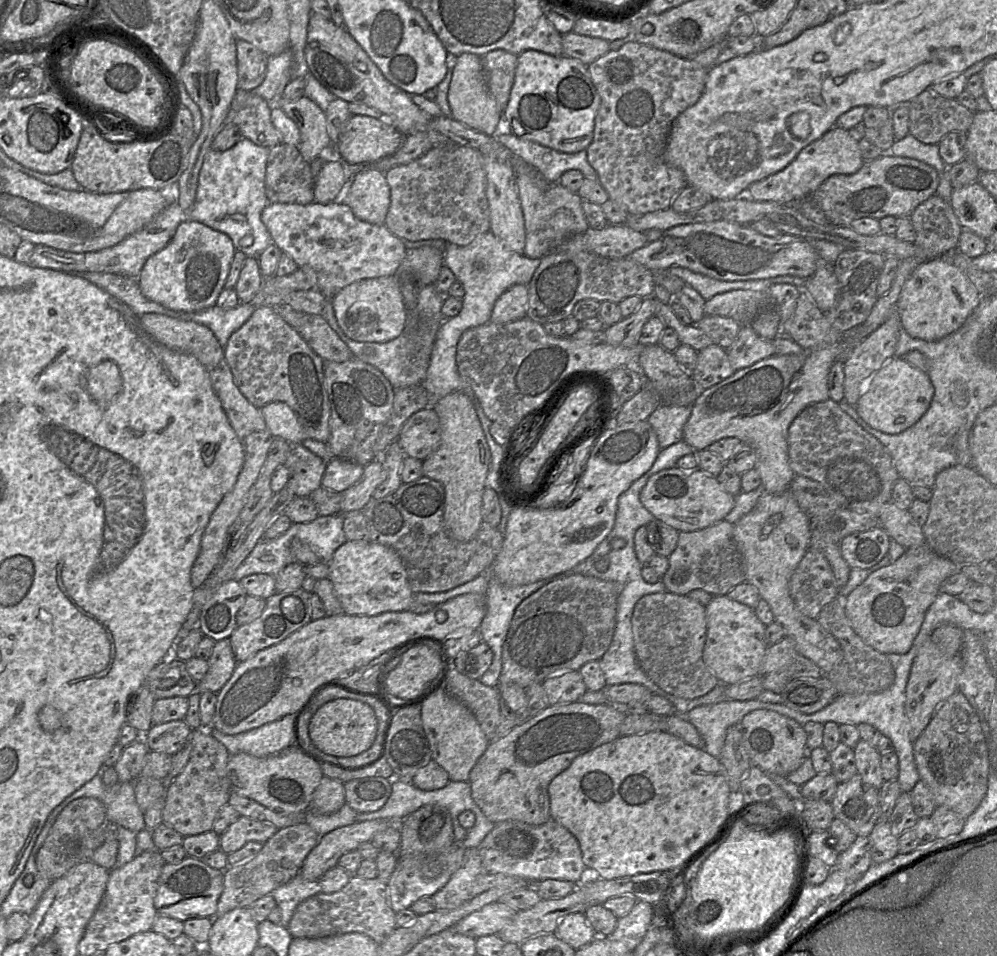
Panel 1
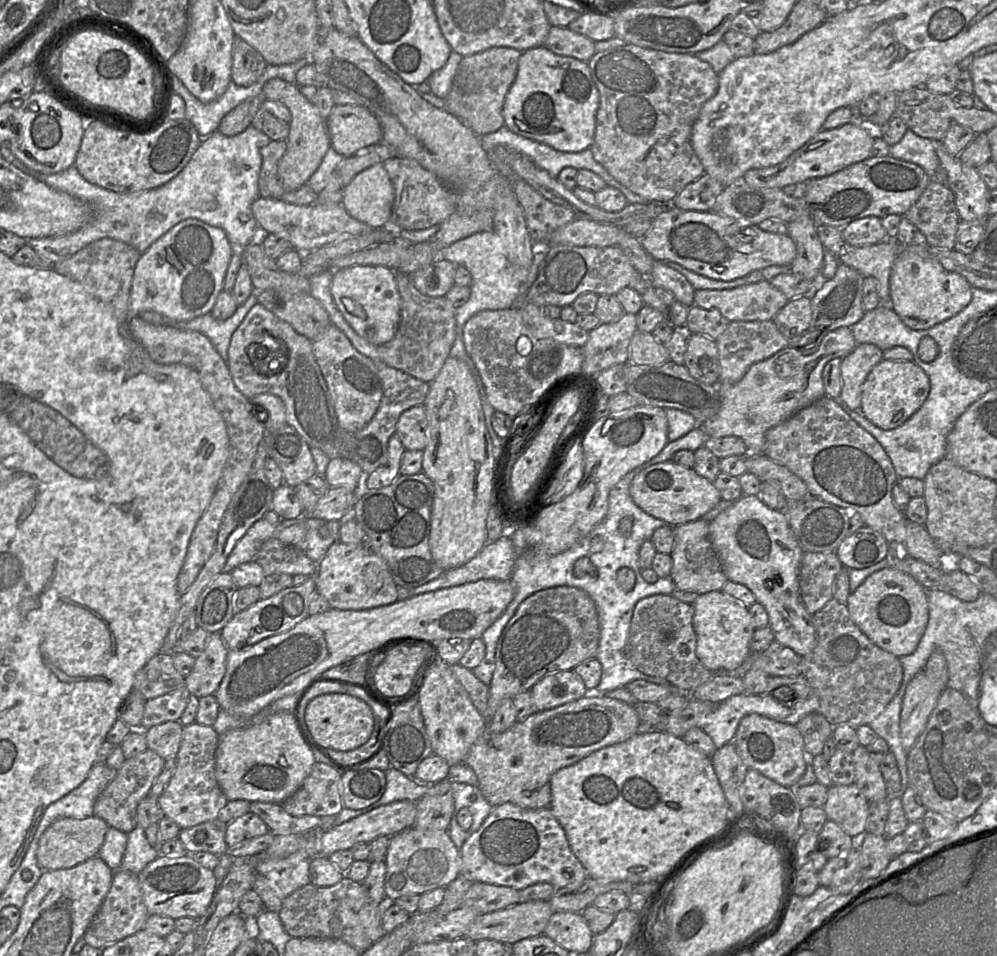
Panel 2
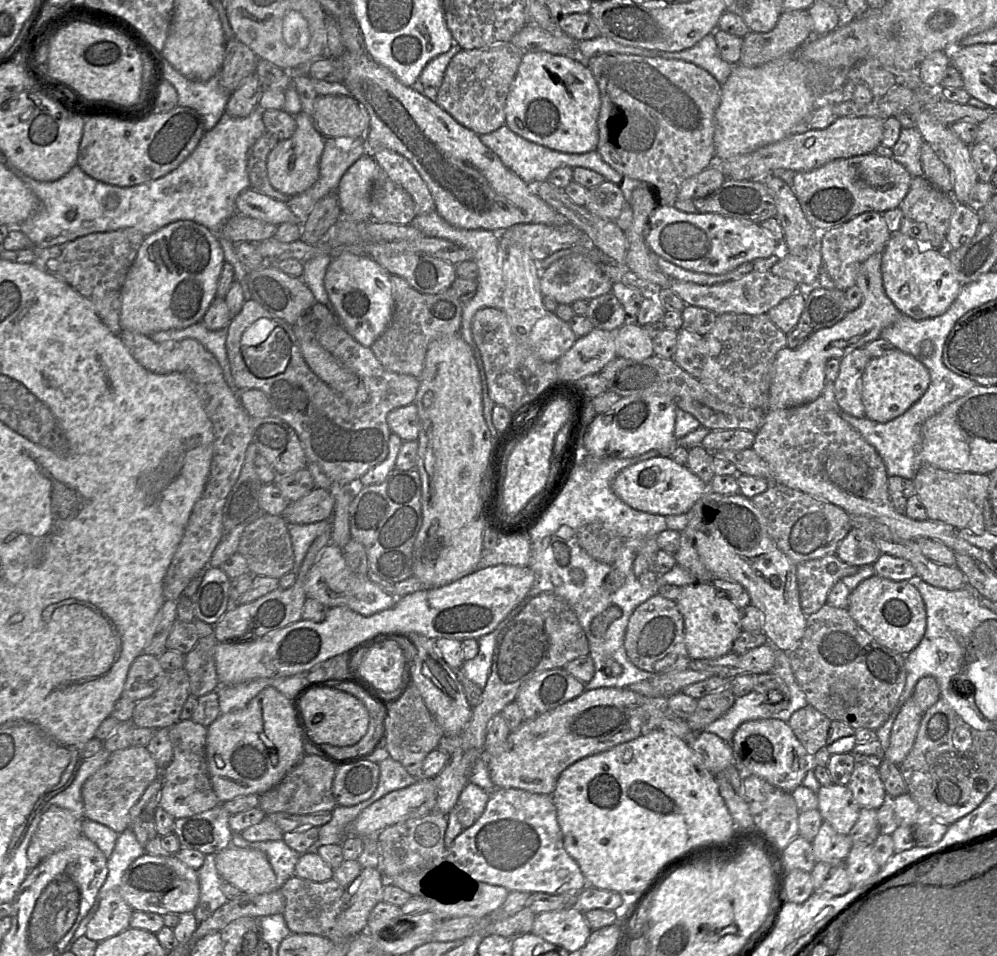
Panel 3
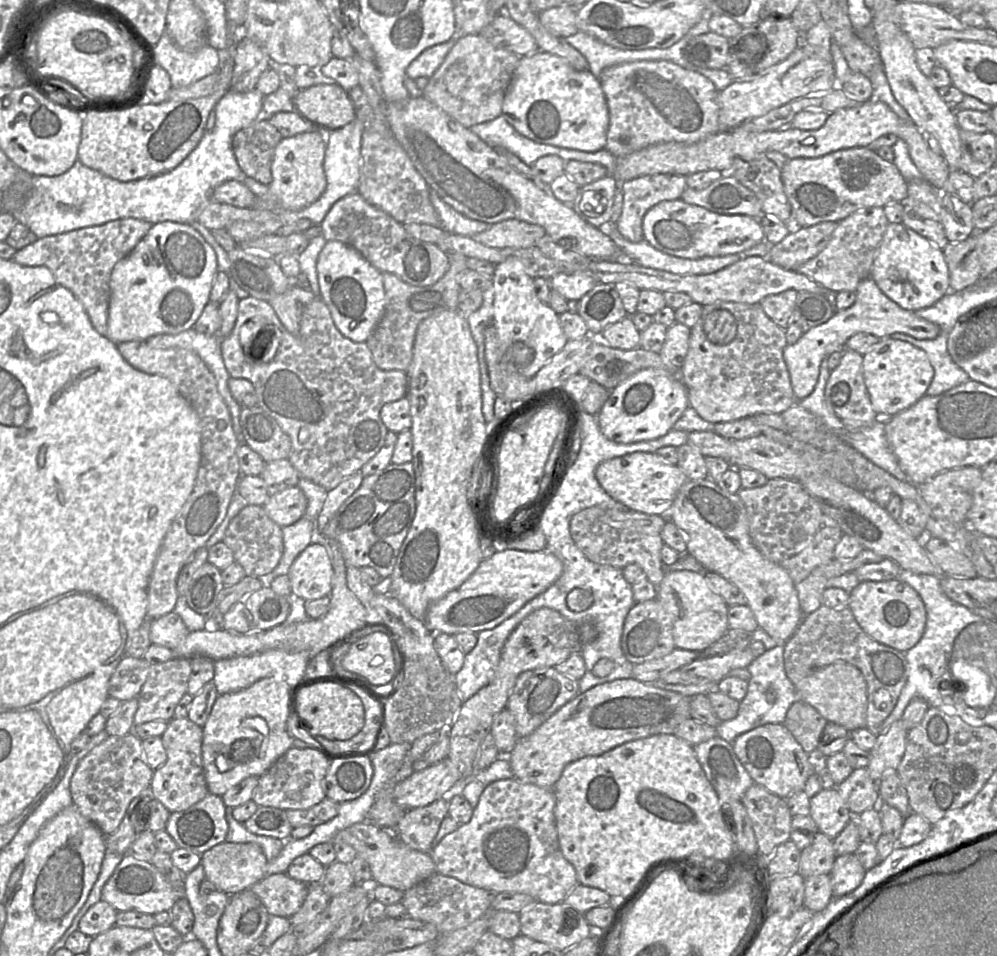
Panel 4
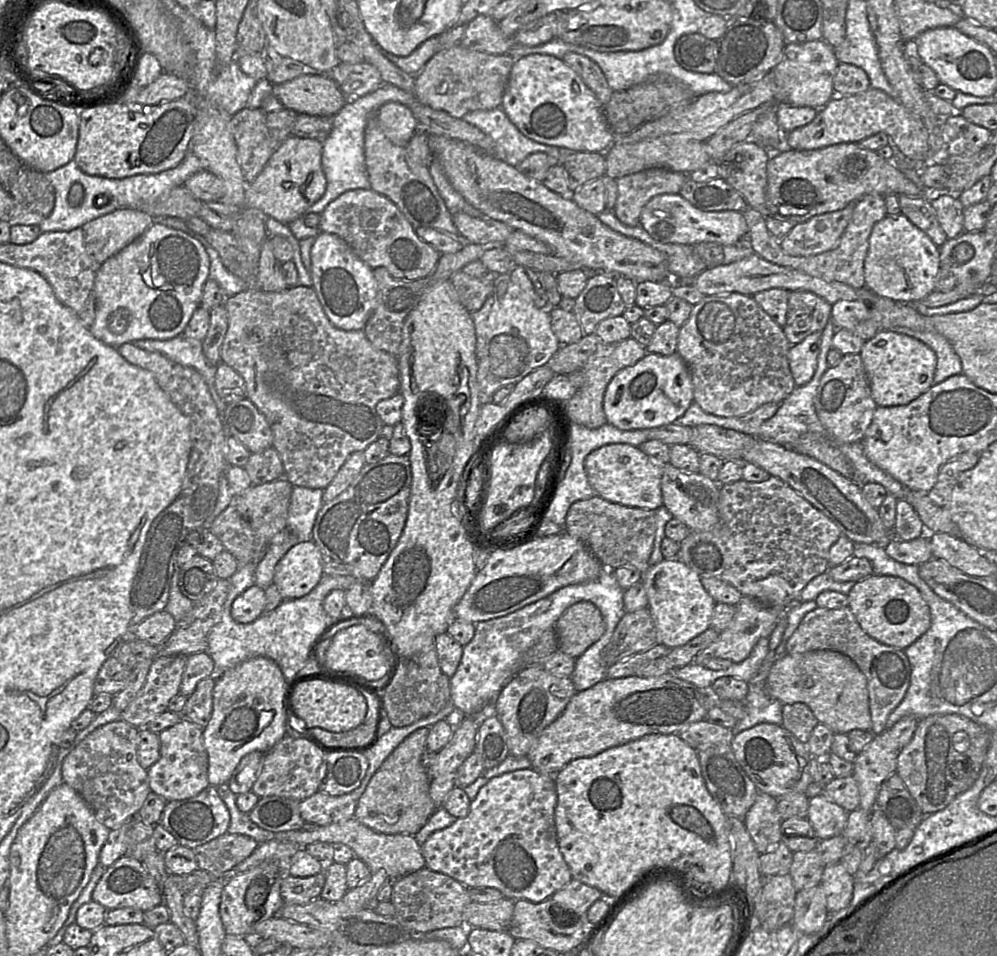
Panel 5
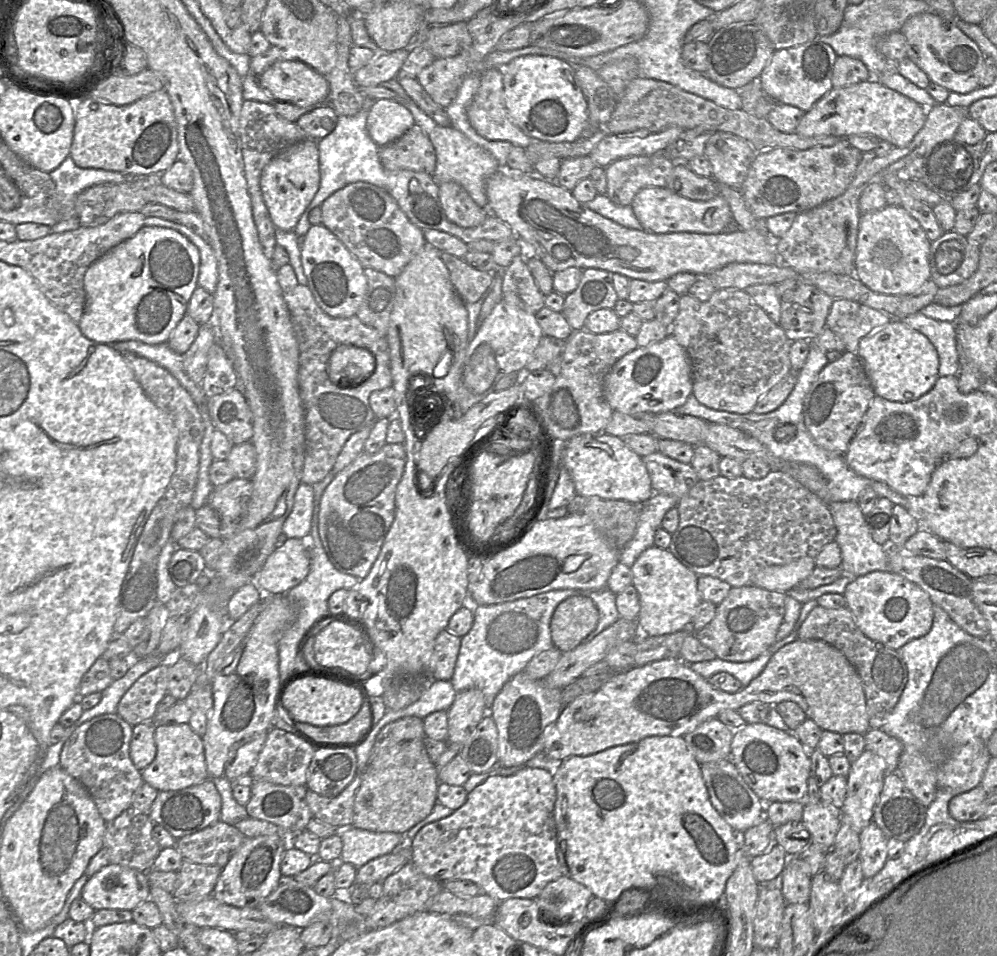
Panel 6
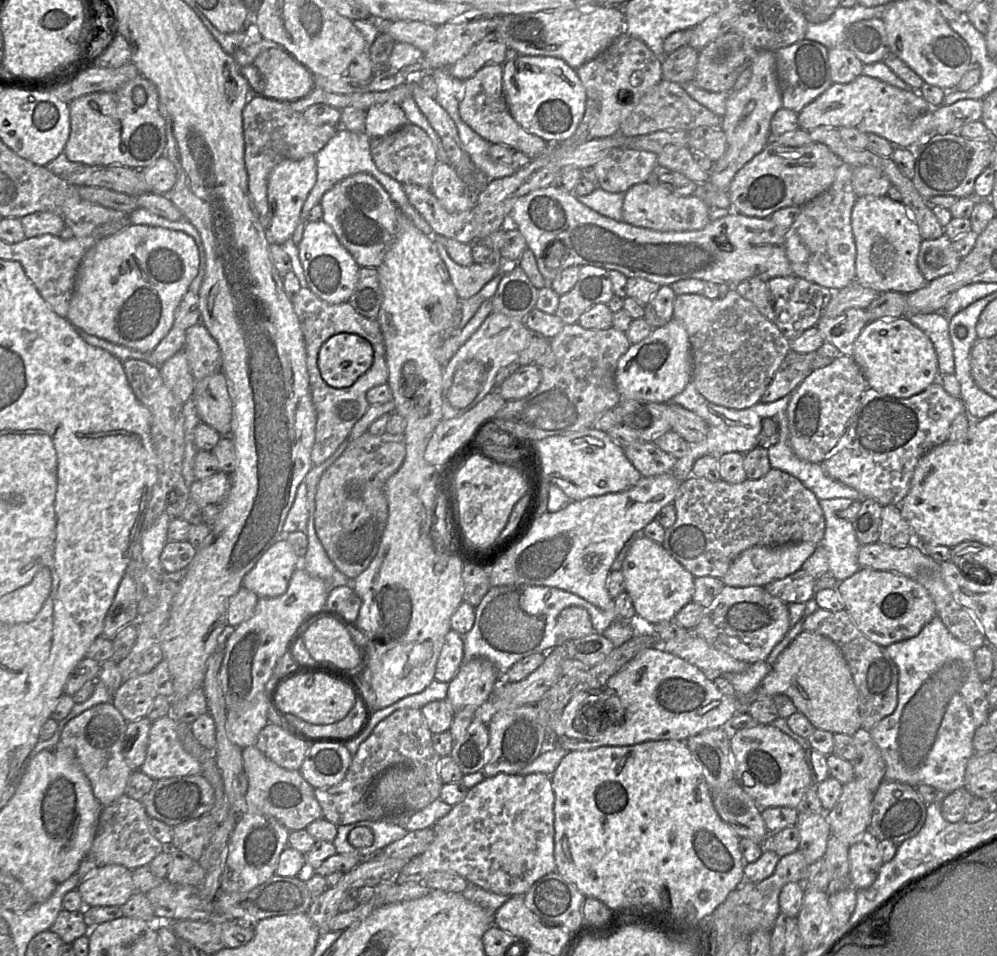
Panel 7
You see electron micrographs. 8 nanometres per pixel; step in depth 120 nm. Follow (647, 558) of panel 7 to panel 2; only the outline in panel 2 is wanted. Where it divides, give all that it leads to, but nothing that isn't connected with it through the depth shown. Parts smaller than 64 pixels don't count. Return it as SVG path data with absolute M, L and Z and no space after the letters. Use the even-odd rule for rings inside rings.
M722 590L698 595L693 608L696 655L701 663L713 673L736 670L751 654L750 642L755 628L748 608Z

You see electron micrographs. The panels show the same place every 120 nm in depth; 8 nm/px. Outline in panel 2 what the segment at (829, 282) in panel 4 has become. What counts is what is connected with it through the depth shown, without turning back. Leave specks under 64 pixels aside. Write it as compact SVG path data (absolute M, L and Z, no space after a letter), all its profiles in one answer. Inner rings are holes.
M876 216L854 220L842 228L841 232L847 243L857 247L874 245L887 237L881 218Z

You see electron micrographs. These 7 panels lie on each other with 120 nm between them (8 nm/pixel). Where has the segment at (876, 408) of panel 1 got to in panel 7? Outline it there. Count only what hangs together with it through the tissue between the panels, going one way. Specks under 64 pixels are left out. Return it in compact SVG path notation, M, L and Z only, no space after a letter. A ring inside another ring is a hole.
M907 317L869 322L854 342L852 357L861 368L868 387L895 398L910 398L939 378L938 358L929 337Z

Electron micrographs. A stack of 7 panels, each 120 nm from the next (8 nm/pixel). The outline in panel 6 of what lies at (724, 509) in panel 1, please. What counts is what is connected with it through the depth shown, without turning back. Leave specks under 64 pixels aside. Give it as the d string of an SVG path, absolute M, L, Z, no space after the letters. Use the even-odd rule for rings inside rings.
M605 431L581 434L568 440L564 448L564 467L580 496L644 503L655 493L643 458L633 452L621 437Z

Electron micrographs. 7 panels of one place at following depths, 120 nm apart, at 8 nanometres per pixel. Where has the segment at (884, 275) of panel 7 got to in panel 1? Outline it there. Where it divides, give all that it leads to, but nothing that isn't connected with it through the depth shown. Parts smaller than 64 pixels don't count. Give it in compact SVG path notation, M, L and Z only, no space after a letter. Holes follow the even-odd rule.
M945 258L920 264L900 292L896 309L903 330L913 338L936 341L958 330L978 307L981 296L966 275Z

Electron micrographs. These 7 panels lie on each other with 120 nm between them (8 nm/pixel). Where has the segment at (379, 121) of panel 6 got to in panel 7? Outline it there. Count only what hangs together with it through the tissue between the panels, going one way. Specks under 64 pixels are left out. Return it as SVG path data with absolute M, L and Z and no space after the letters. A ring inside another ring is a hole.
M384 103L366 111L365 133L369 138L387 135L408 123L400 105Z

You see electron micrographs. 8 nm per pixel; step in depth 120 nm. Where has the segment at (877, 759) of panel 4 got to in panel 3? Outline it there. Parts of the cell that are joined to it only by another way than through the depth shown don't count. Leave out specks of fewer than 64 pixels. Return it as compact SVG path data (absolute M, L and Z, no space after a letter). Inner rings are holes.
M911 696L902 706L892 726L890 742L885 750L884 758L900 765L912 749L923 711Z

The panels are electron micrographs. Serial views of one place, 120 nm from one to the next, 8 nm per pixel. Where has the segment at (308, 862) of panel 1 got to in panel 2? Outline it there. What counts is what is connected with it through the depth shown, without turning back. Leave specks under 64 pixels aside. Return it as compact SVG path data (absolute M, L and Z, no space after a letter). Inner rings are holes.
M409 800L394 801L386 805L379 806L371 811L345 821L339 825L324 831L319 855L329 857L338 850L351 849L360 842L370 843L379 836L391 837L405 828L414 824L416 817L416 802Z

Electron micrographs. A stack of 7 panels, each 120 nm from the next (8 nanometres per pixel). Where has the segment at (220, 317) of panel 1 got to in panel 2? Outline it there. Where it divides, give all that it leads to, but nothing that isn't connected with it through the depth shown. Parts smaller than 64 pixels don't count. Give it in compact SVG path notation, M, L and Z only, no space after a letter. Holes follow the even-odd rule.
M256 292L252 293L242 305L237 307L235 313L226 320L217 320L210 313L207 313L187 321L174 320L177 323L172 327L204 334L228 365L228 349L231 337L250 309L258 303L256 295Z

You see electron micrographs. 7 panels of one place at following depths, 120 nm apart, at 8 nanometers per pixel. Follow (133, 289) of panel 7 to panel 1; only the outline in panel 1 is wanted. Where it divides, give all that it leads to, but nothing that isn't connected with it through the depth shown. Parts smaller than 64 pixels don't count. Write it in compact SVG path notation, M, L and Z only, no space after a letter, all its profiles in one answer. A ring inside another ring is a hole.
M196 221L179 224L171 241L147 259L137 277L142 295L176 312L196 312L215 305L224 289L236 250L231 239Z

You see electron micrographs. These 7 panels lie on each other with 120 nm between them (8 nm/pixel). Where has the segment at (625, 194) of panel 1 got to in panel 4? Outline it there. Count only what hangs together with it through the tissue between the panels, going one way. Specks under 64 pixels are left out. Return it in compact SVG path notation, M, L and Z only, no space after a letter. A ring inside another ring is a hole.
M641 60L607 67L599 81L609 110L605 149L616 158L658 143L692 144L719 132L719 91L697 72L670 61Z

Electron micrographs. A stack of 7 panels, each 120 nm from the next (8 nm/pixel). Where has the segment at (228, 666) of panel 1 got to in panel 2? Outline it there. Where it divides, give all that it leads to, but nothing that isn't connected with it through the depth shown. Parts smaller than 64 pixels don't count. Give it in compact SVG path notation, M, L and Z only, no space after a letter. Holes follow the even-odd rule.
M220 633L208 634L203 652L185 677L190 694L200 698L215 693L225 675L228 651Z

